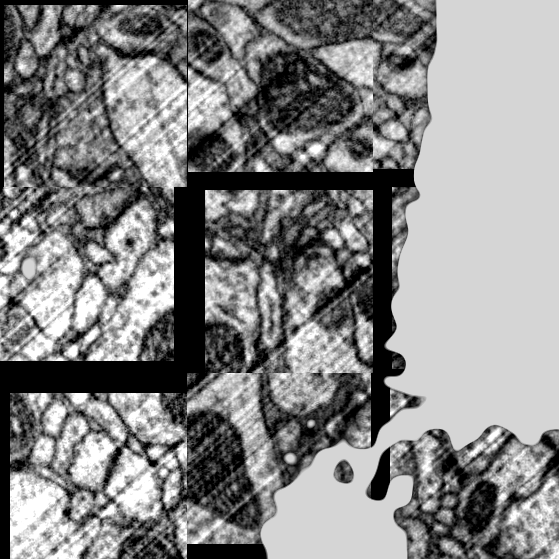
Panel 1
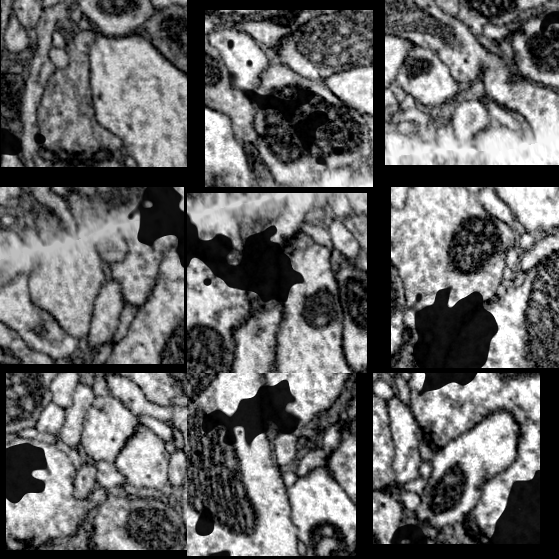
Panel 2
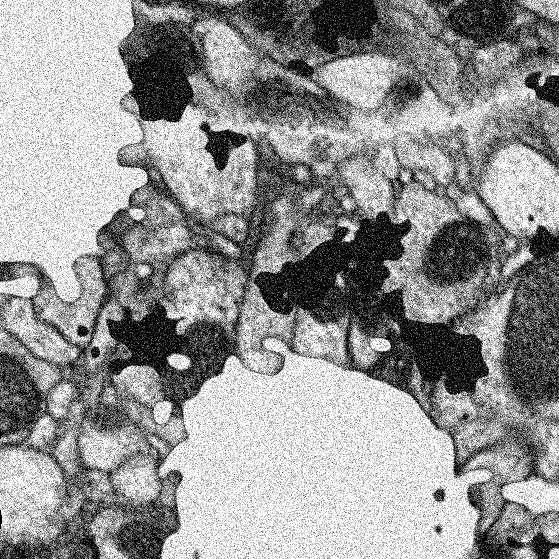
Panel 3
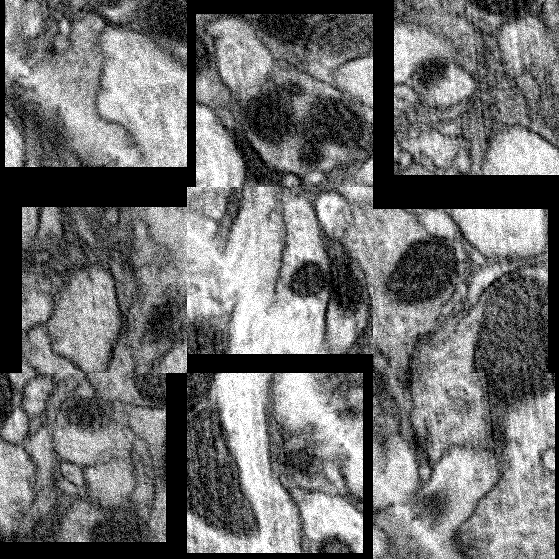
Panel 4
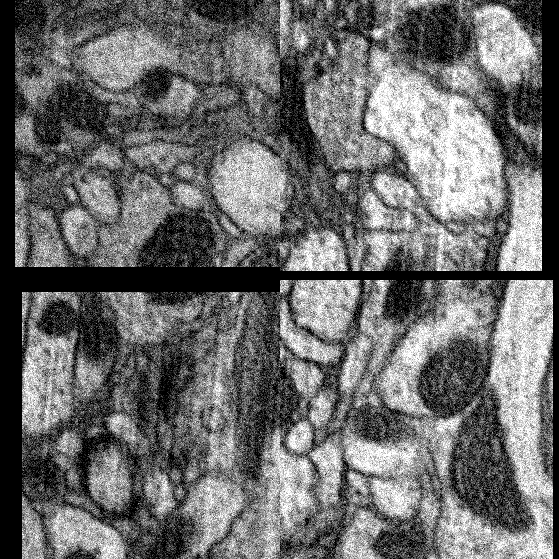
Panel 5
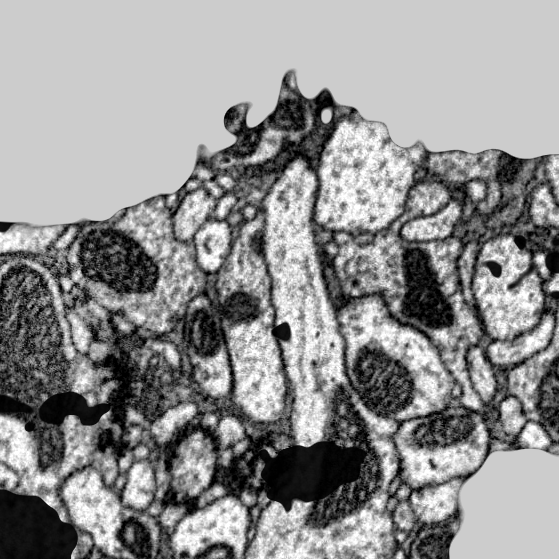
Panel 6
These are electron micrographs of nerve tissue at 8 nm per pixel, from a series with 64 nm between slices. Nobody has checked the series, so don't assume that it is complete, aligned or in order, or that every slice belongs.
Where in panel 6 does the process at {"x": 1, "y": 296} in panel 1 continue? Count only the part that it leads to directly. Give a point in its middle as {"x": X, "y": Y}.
{"x": 509, "y": 354}

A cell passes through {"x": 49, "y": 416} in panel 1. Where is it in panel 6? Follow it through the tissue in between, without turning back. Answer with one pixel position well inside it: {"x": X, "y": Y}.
{"x": 510, "y": 415}

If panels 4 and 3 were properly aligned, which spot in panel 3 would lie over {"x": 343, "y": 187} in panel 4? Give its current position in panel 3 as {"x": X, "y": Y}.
{"x": 364, "y": 211}

